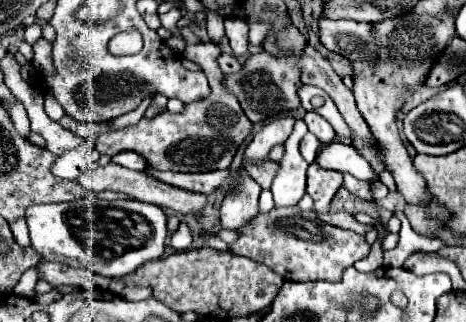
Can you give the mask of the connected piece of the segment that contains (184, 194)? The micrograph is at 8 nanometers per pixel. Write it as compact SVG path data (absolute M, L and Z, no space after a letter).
M107 164L107 166L99 166L95 170L89 170L85 174L81 174L77 178L77 182L91 190L91 192L103 192L103 190L113 190L113 192L125 192L129 194L131 198L135 200L143 200L143 202L151 202L151 204L157 204L157 206L163 206L165 210L173 210L173 212L179 212L179 214L197 214L205 208L207 204L207 196L205 194L195 194L195 192L187 192L187 190L181 190L181 188L171 188L169 184L163 184L143 172L131 172L129 168L123 168L123 166L117 166L117 164Z

